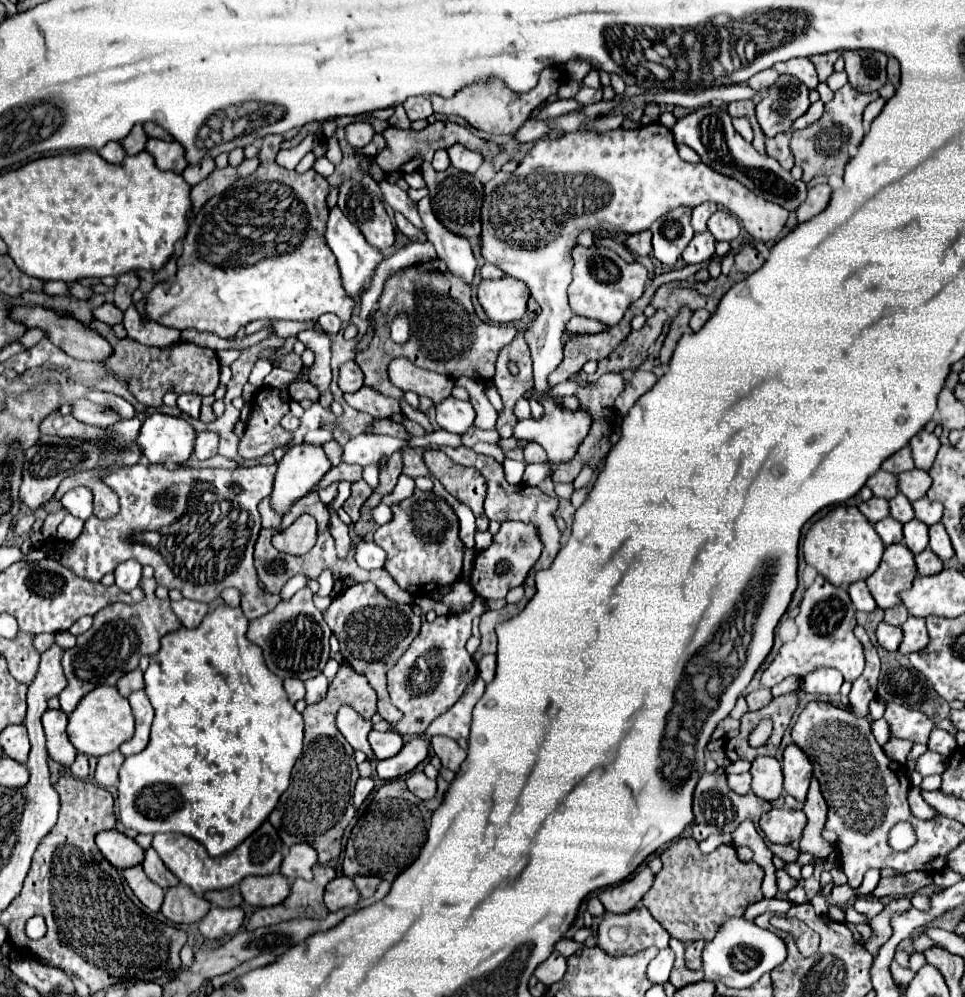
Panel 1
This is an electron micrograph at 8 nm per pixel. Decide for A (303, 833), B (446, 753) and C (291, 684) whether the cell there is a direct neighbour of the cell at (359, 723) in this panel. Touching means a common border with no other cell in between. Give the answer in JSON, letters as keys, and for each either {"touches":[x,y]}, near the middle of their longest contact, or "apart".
{"A":{"touches":[338,728]},"B":"apart","C":"apart"}

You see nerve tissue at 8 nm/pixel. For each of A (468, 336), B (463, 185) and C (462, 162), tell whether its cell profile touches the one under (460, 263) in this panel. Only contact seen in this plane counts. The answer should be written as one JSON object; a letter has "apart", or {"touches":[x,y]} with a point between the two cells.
{"A":{"touches":[453,272]},"B":{"touches":[443,223]},"C":"apart"}

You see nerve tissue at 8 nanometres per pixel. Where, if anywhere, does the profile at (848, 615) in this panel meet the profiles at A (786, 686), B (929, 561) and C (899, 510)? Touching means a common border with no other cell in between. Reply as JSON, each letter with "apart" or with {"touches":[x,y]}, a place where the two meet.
{"A":{"touches":[785,679]},"B":"apart","C":"apart"}

